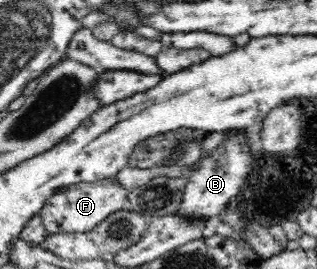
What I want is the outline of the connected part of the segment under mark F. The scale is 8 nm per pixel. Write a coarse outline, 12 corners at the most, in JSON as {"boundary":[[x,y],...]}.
{"boundary":[[117,177],[53,193],[39,215],[49,234],[91,232],[127,209]]}

